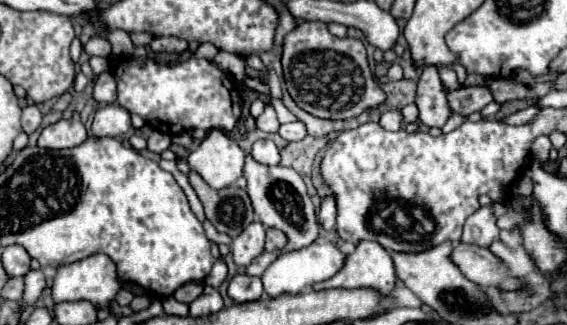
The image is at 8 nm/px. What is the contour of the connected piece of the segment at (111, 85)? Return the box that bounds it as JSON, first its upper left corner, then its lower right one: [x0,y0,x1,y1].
[94,73,116,103]

